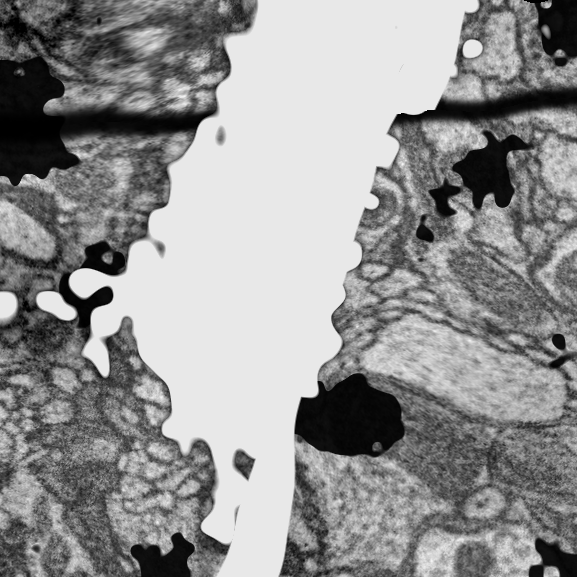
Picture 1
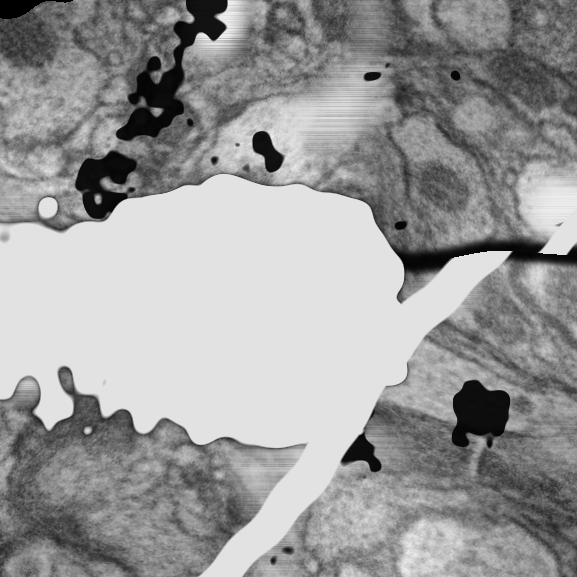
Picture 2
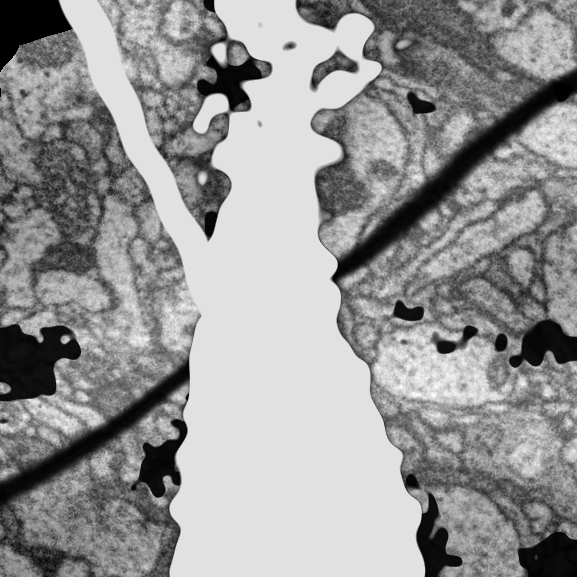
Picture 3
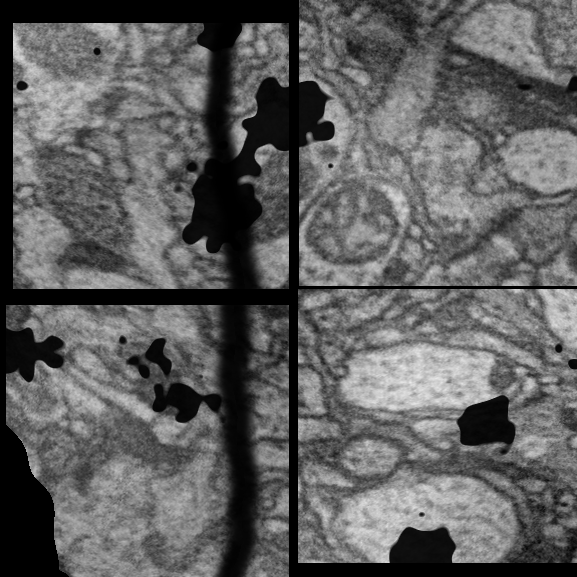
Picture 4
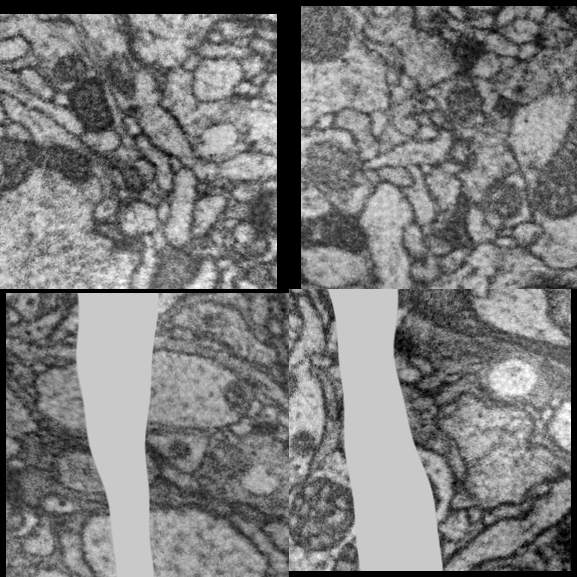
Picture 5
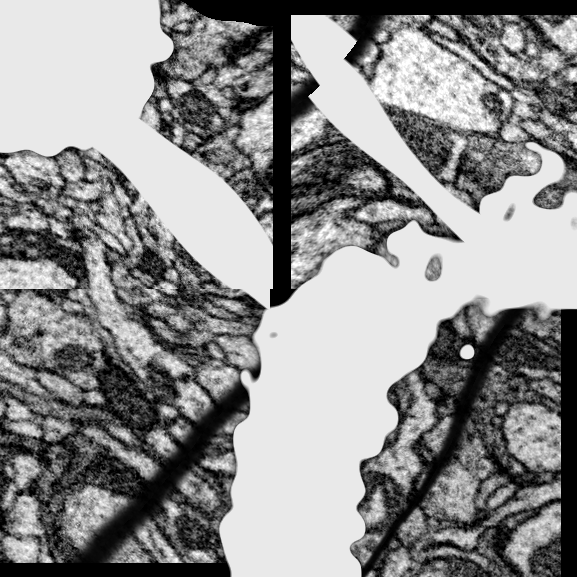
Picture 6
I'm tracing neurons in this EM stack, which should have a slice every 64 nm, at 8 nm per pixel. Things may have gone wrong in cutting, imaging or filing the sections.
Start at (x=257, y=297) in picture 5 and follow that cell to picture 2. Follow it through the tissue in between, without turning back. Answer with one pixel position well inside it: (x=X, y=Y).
(x=545, y=349)

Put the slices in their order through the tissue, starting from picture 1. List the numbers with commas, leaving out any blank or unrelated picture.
1, 2, 6, 5, 3, 4

